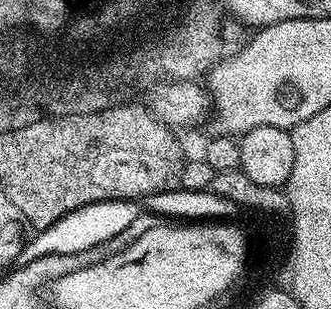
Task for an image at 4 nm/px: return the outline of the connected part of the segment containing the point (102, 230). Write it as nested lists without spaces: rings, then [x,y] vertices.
[[[121,200],[102,201],[101,203],[87,204],[63,216],[55,224],[40,230],[35,238],[31,238],[24,244],[20,251],[16,264],[23,267],[39,257],[51,254],[77,254],[88,250],[89,247],[99,246],[103,242],[119,235],[126,227],[132,225],[141,212],[138,202]]]

